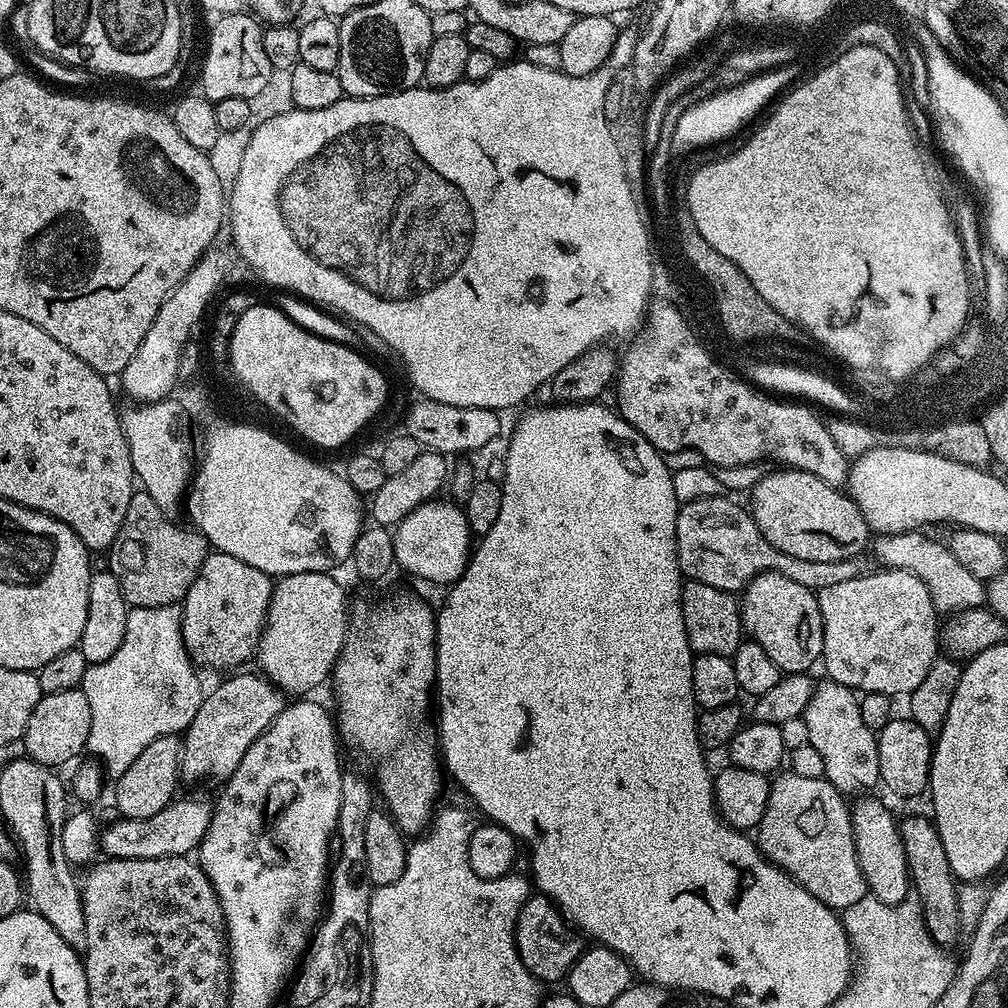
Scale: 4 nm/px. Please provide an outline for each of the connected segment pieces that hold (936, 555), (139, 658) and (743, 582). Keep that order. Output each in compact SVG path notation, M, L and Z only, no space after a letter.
M924 530L899 532L893 536L880 534L875 537L876 556L884 568L904 568L914 573L922 582L926 582L926 590L930 590L930 598L934 602L937 613L955 614L965 608L978 608L986 600L985 581L974 578L958 558L954 558L951 547L947 543L939 544L928 537Z
M167 604L153 608L132 608L126 618L126 634L122 646L106 658L106 662L89 664L82 678L83 689L90 704L90 732L86 752L95 758L109 777L117 778L130 770L130 762L163 736L182 734L194 722L198 706L204 701L205 689L200 689L200 680L196 677L197 665L188 657L188 651L182 638L182 614L180 604Z
M727 495L714 498L698 498L698 502L680 505L680 513L676 519L676 557L680 563L681 573L688 580L706 582L706 586L718 586L718 590L726 590L733 594L748 587L749 582L764 572L781 572L786 578L794 578L801 586L819 593L826 590L826 586L835 586L837 582L846 582L850 578L861 575L860 560L839 560L838 562L806 562L806 558L794 558L790 554L782 554L758 530L756 520L751 511L734 501L728 500Z

